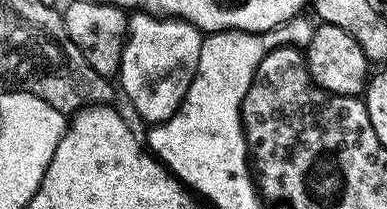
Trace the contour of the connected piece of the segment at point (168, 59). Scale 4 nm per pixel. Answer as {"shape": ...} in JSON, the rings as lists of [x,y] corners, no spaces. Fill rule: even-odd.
{"shape":[[[176,18],[169,19],[167,23],[168,28],[160,28],[156,32],[152,56],[126,54],[120,60],[118,84],[120,80],[133,110],[151,125],[164,123],[180,109],[200,61],[200,29]]]}

